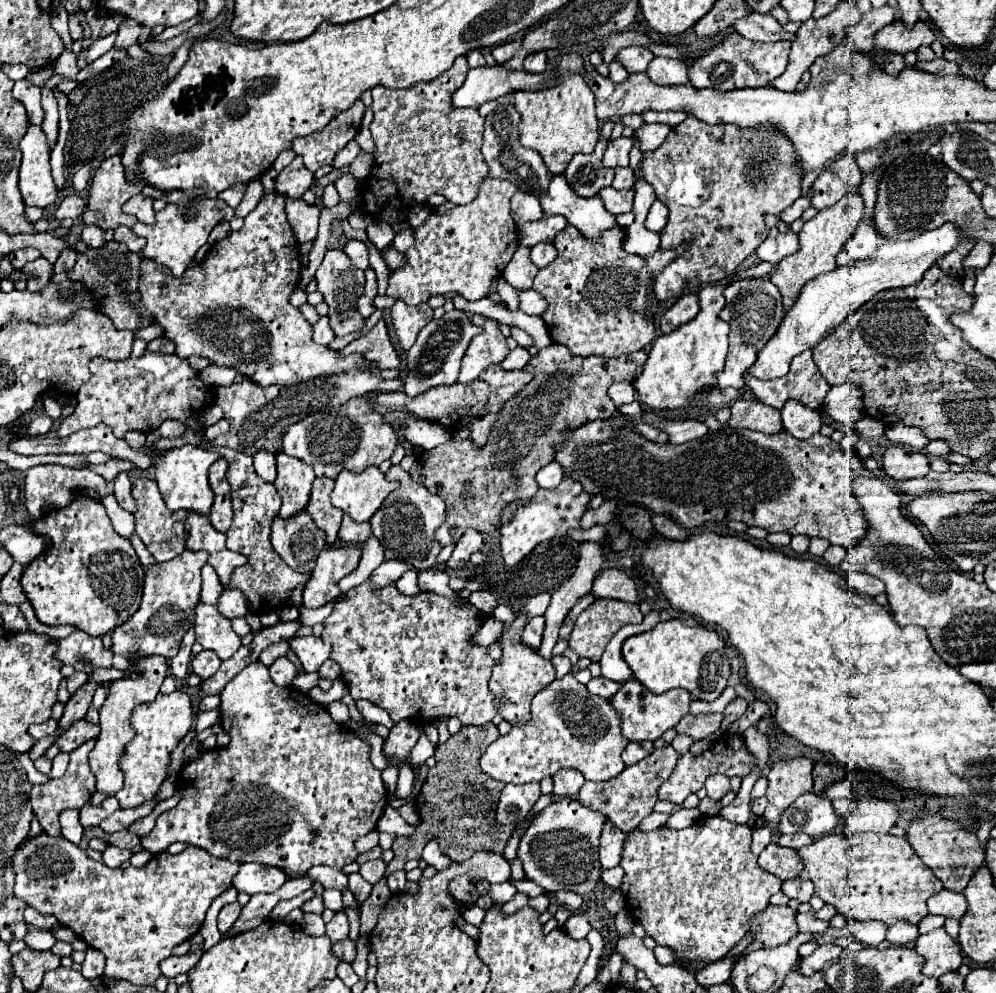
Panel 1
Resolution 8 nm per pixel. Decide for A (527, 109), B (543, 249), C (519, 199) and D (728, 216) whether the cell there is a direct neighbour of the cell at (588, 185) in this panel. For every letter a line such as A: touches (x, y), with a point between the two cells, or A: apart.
A: touches (582, 153)
B: apart
C: apart
D: apart

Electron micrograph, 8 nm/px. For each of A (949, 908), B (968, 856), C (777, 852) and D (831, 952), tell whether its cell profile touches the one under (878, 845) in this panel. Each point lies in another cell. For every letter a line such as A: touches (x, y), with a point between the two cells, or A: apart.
A: touches (930, 896)
B: touches (923, 862)
C: touches (800, 861)
D: apart

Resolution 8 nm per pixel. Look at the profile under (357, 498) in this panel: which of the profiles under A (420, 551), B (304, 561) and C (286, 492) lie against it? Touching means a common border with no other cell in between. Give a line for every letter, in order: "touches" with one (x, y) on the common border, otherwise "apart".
A: touches (388, 496)
B: apart
C: apart

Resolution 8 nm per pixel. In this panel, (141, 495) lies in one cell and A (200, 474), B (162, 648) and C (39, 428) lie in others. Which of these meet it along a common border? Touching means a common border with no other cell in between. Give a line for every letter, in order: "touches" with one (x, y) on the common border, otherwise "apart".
A: touches (164, 502)
B: touches (173, 557)
C: apart

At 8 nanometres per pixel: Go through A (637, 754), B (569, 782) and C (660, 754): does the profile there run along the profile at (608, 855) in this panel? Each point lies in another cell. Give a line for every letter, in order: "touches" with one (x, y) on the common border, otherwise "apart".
A: apart
B: apart
C: touches (614, 826)

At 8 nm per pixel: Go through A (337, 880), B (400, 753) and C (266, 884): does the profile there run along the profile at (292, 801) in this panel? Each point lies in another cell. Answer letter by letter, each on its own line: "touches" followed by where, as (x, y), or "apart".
A: touches (322, 865)
B: touches (384, 784)
C: touches (268, 865)

